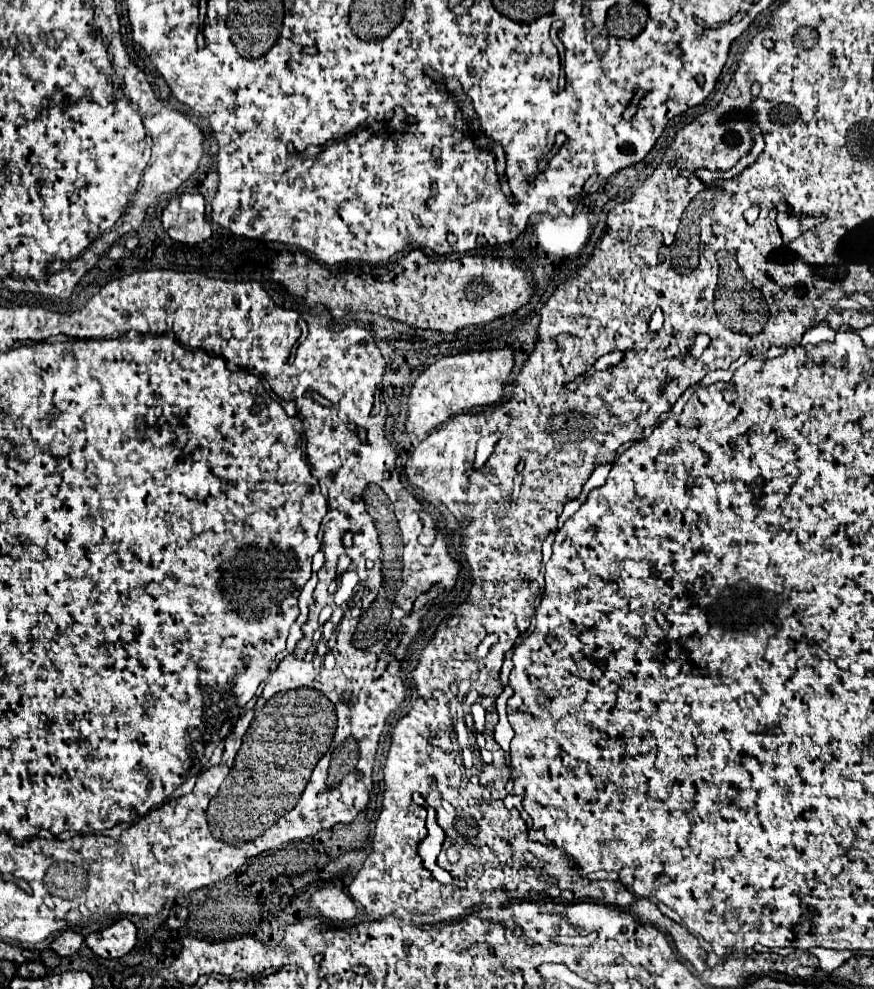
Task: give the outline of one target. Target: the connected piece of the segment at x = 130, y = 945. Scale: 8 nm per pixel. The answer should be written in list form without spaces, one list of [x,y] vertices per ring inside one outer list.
[[[120,919],[114,925],[88,935],[88,947],[104,959],[118,959],[130,953],[136,945],[136,927],[128,919]]]

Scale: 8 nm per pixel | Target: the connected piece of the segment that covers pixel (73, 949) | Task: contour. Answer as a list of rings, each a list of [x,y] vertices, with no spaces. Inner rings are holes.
[[[64,931],[64,933],[60,933],[60,935],[52,941],[50,949],[56,951],[60,957],[68,957],[68,955],[78,953],[82,941],[84,941],[84,937],[82,937],[80,933],[76,933],[76,931]]]

